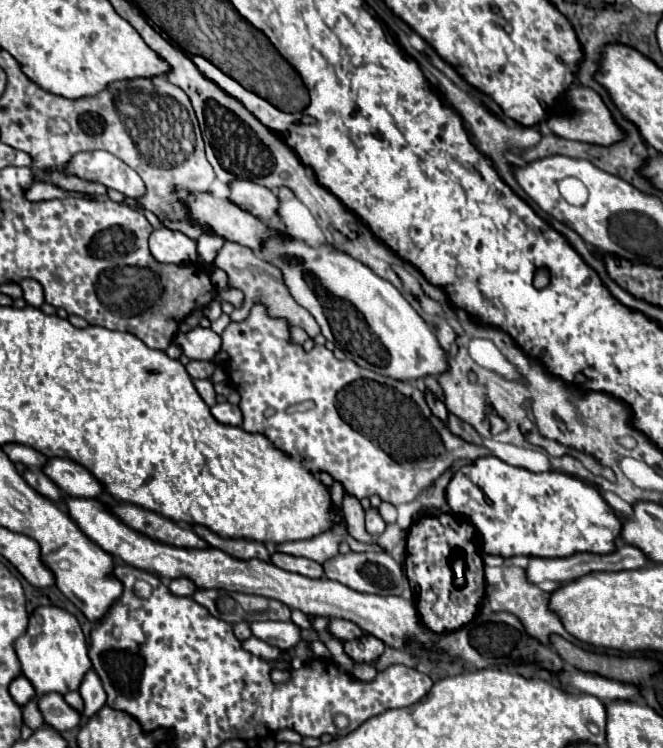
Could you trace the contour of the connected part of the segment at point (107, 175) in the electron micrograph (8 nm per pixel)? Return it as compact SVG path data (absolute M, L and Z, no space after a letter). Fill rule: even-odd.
M103 150L75 154L73 160L67 164L67 170L71 174L79 174L81 178L101 182L107 188L127 192L127 196L133 198L139 198L145 192L145 184L139 174L131 172L131 168L123 160Z

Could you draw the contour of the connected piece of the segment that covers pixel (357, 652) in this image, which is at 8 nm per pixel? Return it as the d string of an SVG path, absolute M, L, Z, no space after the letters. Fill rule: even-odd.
M363 636L363 638L357 638L357 640L349 640L343 644L345 646L345 652L351 660L355 660L357 664L369 664L373 662L375 658L379 658L385 650L385 644L375 638L375 636Z

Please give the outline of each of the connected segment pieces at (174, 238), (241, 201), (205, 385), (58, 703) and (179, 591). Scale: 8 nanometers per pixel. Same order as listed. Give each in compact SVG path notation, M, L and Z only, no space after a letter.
M157 228L149 238L151 254L165 264L195 264L197 262L197 242L187 238L183 232Z
M235 180L231 184L231 202L235 202L241 210L261 218L263 222L269 222L279 212L277 196L269 188L249 180Z
M195 380L193 384L195 384L199 396L205 400L205 404L207 406L213 406L215 404L215 398L217 398L217 394L213 390L213 382L211 380Z
M43 694L37 696L37 704L39 710L43 714L43 720L47 726L51 726L57 732L63 730L71 730L75 726L79 726L81 714L77 710L73 710L61 694Z
M175 578L175 580L169 582L169 590L175 596L193 596L193 592L197 590L197 586L189 578Z

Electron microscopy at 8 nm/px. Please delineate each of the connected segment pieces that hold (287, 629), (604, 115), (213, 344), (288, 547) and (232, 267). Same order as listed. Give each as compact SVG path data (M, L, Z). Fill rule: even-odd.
M251 622L249 626L253 636L281 650L291 650L303 640L301 628L295 622Z
M575 84L575 86L571 86L567 90L567 94L563 96L563 100L565 100L565 106L571 108L571 116L569 114L551 114L549 120L547 120L549 128L557 136L569 138L569 140L587 142L587 144L597 144L597 146L613 146L615 142L621 142L627 136L625 130L613 120L611 110L605 106L603 98L595 90ZM573 110L575 110L575 116L573 116Z
M197 326L195 330L175 336L175 342L183 348L183 354L191 360L213 360L215 354L221 350L221 336L215 334L211 328Z
M345 522L331 528L325 534L319 534L311 540L299 540L299 542L287 542L281 546L275 546L273 552L281 552L281 554L289 554L289 556L303 556L309 560L315 560L319 564L335 558L339 554L339 544L343 542L345 536Z
M225 242L215 258L215 266L227 272L229 286L241 288L245 292L243 308L233 310L233 314L231 314L233 322L243 322L247 318L251 306L255 306L255 302L259 302L267 308L267 314L271 314L271 318L283 318L289 322L289 326L303 328L311 338L319 334L319 326L317 326L315 318L303 306L299 306L291 298L291 294L287 294L287 286L283 286L283 274L279 274L279 268L267 266L267 262L263 262L263 258L259 258L253 250L241 246L241 244L235 244L235 242Z

